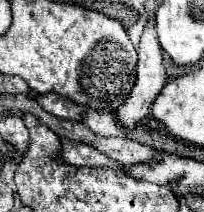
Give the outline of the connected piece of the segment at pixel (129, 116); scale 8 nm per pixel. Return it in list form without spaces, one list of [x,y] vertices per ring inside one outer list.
[[[153,21],[147,23],[141,45],[139,45],[139,61],[137,61],[137,81],[129,93],[129,97],[119,105],[115,113],[115,121],[125,127],[133,129],[141,119],[149,115],[149,105],[153,97],[163,89],[167,81],[163,55],[157,41],[157,33],[153,31]]]

